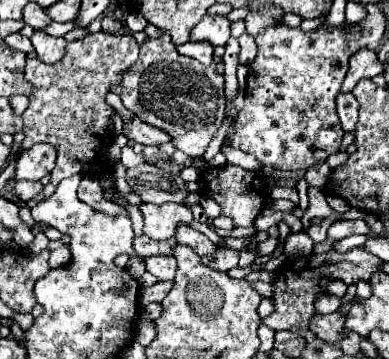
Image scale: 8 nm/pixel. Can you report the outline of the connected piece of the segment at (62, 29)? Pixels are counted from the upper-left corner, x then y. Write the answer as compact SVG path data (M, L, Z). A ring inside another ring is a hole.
M53 21L42 30L45 30L51 36L64 37L67 32L75 30L75 28L77 28L77 22L58 23Z

